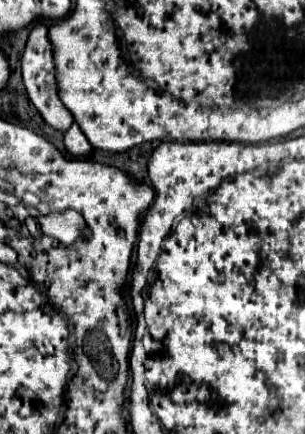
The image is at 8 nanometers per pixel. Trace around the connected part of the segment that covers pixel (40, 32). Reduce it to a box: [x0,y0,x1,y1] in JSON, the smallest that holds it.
[22,22,74,132]

